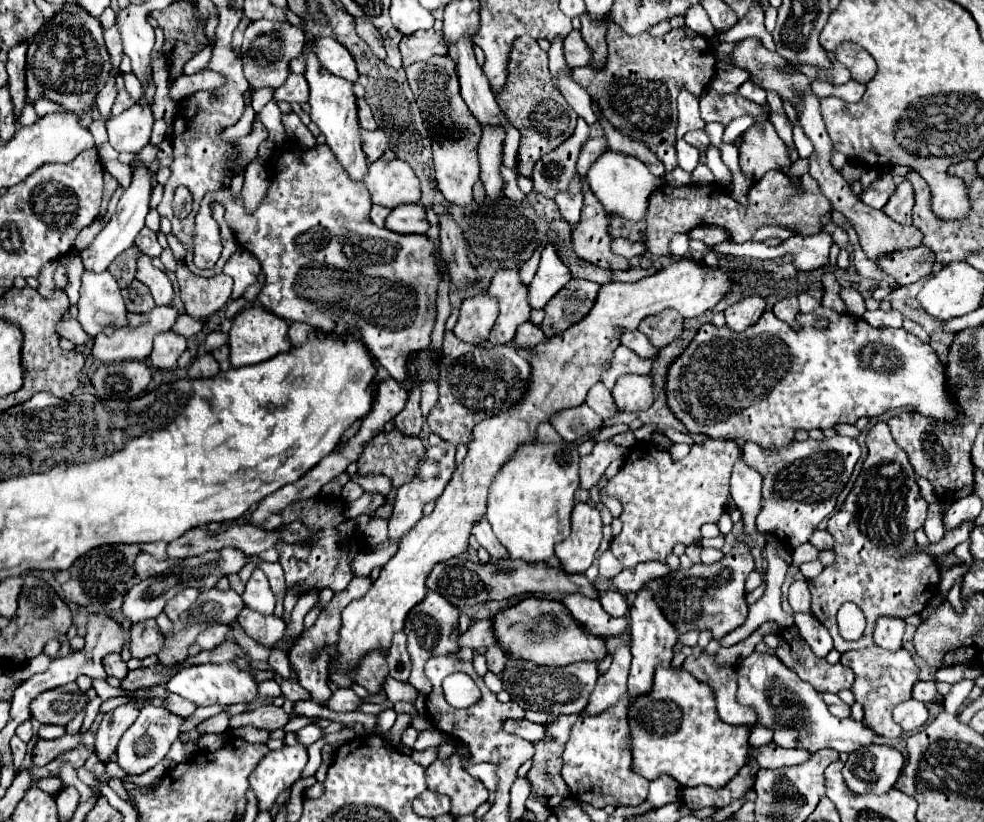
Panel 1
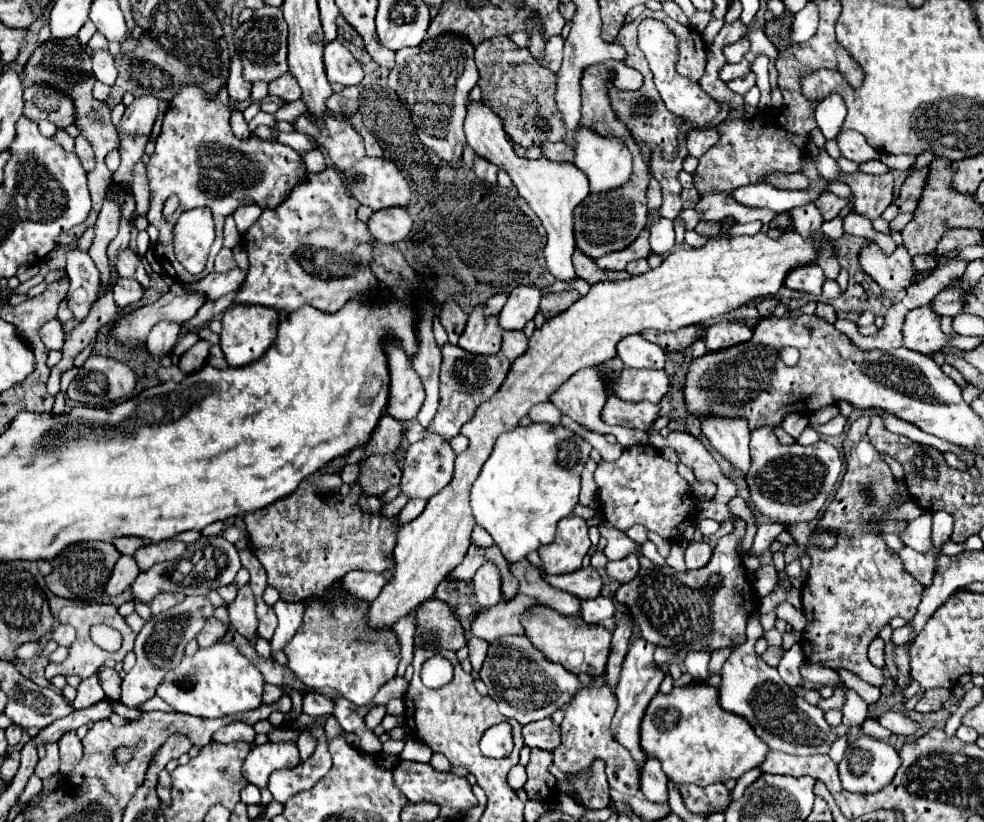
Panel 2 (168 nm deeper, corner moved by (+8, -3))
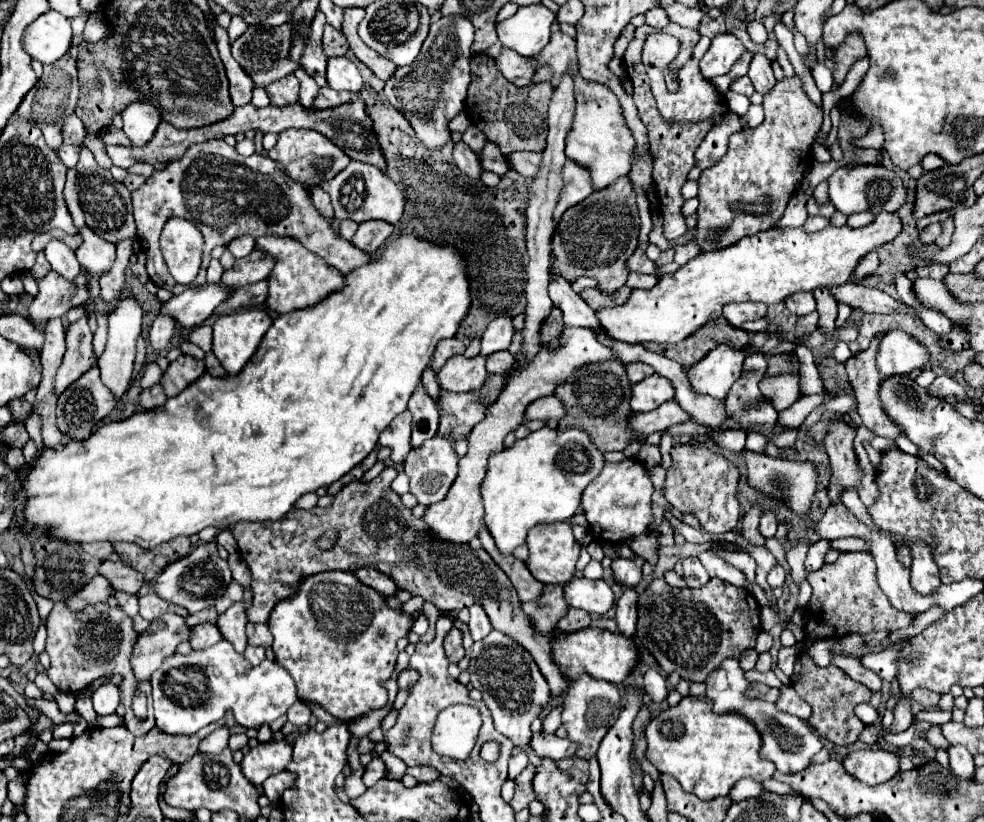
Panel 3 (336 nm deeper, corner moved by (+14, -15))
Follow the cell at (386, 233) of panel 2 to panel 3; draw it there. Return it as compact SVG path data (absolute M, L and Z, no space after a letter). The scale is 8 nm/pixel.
M370 220L362 222L356 236L352 238L352 244L356 244L360 250L374 254L394 232L394 226L382 220Z

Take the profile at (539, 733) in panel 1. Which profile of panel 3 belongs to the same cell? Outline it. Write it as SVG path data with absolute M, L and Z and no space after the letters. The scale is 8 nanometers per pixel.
M538 730L532 734L530 746L540 758L548 758L554 762L560 758L566 758L566 756L572 756L576 752L576 744L572 744L570 740L558 738L554 734L548 734L544 730Z

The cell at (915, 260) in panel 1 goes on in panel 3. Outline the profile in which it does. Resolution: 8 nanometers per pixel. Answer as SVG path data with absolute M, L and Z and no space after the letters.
M930 264L930 266L922 266L922 268L916 268L916 274L918 274L920 278L944 280L944 276L948 274L948 266L946 266L946 264Z

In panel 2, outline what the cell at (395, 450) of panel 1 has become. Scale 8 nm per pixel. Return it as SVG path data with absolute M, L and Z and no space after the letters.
M394 454L370 456L364 462L360 462L358 482L362 484L366 494L382 496L392 484L400 482L400 474L402 474L402 470L400 470L398 458Z

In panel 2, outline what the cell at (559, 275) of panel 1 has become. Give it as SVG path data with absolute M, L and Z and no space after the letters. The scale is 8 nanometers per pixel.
M518 286L510 292L504 308L498 314L498 326L502 330L522 330L528 320L534 318L542 290L534 286Z

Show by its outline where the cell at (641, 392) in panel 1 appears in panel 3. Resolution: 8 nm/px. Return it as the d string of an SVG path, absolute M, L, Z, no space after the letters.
M652 374L632 386L630 408L632 412L656 410L660 404L672 400L672 394L674 394L672 384L666 378L662 378L660 374Z

